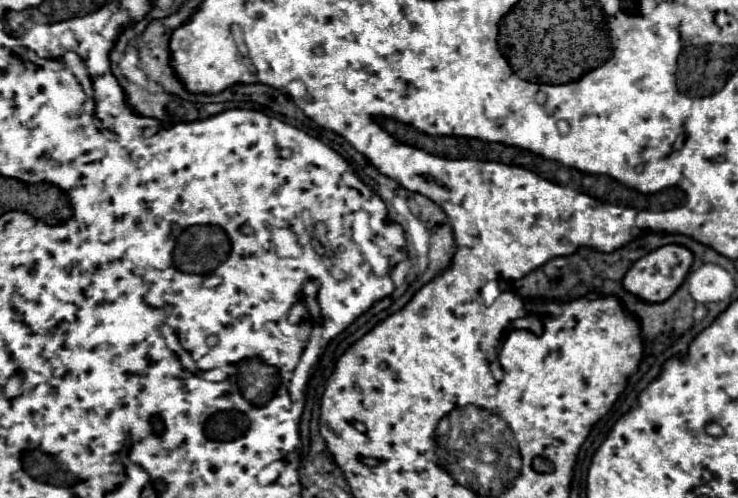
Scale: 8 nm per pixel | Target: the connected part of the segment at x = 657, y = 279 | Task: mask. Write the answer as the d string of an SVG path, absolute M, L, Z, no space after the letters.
M678 244L660 246L652 252L648 252L638 262L634 262L634 266L628 270L628 274L624 278L624 288L646 302L664 302L684 282L684 278L688 276L688 270L692 266L692 260L694 260L694 254L684 246L678 246Z

